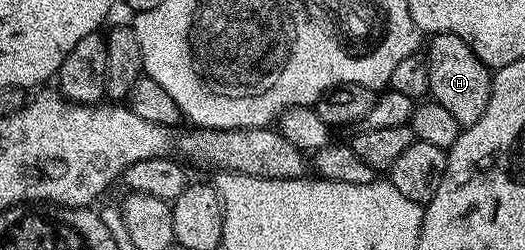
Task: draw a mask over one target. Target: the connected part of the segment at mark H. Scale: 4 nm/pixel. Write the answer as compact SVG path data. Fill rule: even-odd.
M435 34L428 42L429 94L432 101L443 104L443 108L447 108L451 116L455 116L462 128L475 124L475 120L483 116L483 108L487 108L493 83L490 67L485 66L483 60L479 60L479 56L475 56L475 52L471 52L471 48L467 48L467 44L459 40L459 36Z

